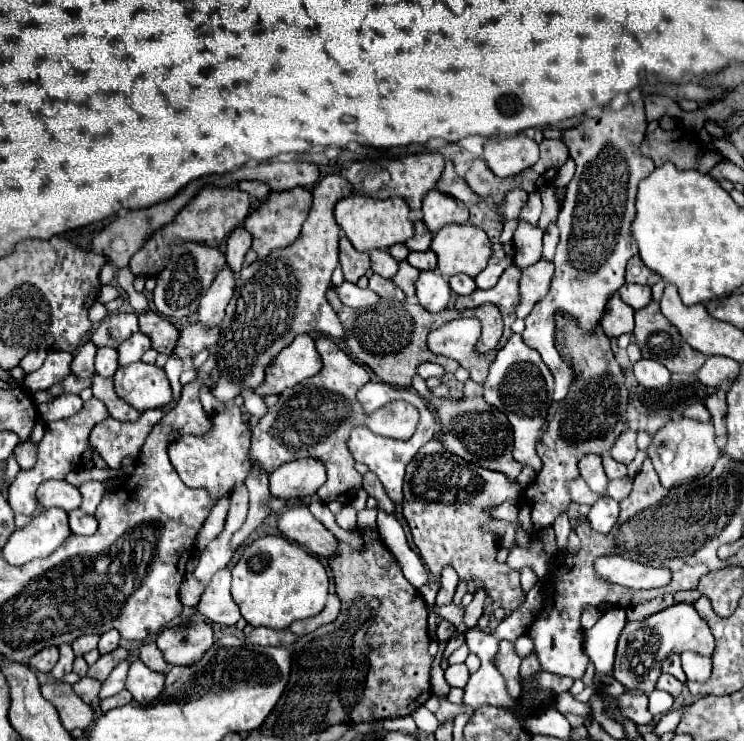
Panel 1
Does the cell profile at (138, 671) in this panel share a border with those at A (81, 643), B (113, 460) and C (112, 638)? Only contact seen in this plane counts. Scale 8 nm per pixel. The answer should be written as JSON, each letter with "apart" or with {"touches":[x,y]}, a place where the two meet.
{"A":"apart","B":"apart","C":"apart"}

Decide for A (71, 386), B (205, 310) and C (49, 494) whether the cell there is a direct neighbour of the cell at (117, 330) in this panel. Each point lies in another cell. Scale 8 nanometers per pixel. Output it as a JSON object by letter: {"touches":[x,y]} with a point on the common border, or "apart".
{"A":"apart","B":"apart","C":"apart"}

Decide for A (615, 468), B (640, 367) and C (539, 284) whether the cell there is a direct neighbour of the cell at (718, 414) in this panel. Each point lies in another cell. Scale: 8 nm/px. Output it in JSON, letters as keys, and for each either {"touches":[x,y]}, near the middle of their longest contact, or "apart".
{"A":"apart","B":"apart","C":"apart"}

